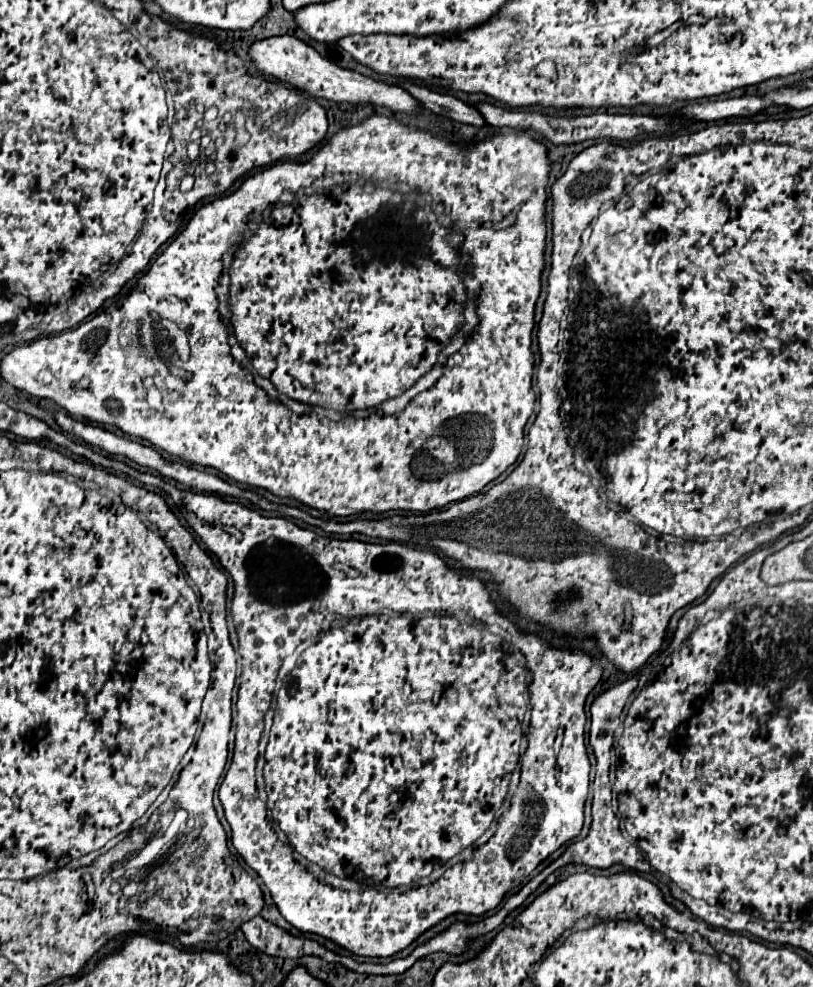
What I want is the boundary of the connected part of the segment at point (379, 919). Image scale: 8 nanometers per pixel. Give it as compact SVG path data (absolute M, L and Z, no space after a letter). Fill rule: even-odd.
M177 492L177 494L179 494L179 496L177 496L177 500L181 500L181 504L183 504L183 508L185 508L185 510L187 510L187 512L185 512L185 520L187 520L187 524L189 524L189 526L191 526L191 528L193 528L193 530L195 530L195 532L197 532L197 534L199 534L199 536L201 536L201 538L209 538L209 540L205 540L205 546L207 546L207 548L209 548L209 550L211 550L211 552L213 552L213 554L215 554L215 556L217 556L217 558L219 558L219 562L221 562L221 566L223 566L223 568L225 568L225 571L226 571L226 572L227 572L227 573L228 573L228 574L229 574L229 575L230 575L230 577L231 577L231 578L232 578L232 579L233 579L233 584L235 584L235 594L233 594L233 600L231 600L231 611L230 611L230 618L231 618L231 622L233 622L233 626L235 626L235 632L237 632L237 638L239 638L239 654L241 654L241 656L243 656L243 658L241 658L241 668L243 668L243 670L241 670L241 684L239 684L239 698L237 698L237 704L235 704L235 706L237 706L237 710L235 710L235 712L237 712L237 726L235 726L235 754L233 754L233 760L231 760L231 766L229 766L229 770L227 770L227 774L225 774L225 780L223 780L223 782L221 782L221 786L219 786L219 800L221 800L221 804L223 804L223 810L225 810L225 818L227 818L227 822L229 822L229 826L231 826L231 842L233 842L233 846L235 846L235 850L237 850L237 852L239 852L239 854L241 854L241 856L243 856L243 858L245 858L245 862L247 862L247 864L249 864L249 866L251 866L251 868L253 868L253 870L255 870L255 872L257 872L257 874L259 874L259 878L261 878L261 880L263 880L263 884L265 884L265 886L267 886L267 888L269 888L269 892L271 892L271 896L273 896L273 902L275 902L275 904L277 904L277 908L279 908L279 912L281 912L281 916L283 916L283 918L285 918L285 920L287 920L287 922L291 922L291 924L293 924L293 926L295 926L295 928L297 928L297 930L299 930L299 932L311 932L311 934L319 934L319 936L323 936L323 938L329 938L329 940L333 940L333 942L337 942L337 944L339 944L339 946L343 946L343 948L347 948L347 950L351 950L351 952L353 952L353 954L359 954L359 956L371 956L371 958L375 958L375 956L383 956L383 958L387 958L387 956L393 956L393 954L397 954L397 952L399 952L399 950L403 950L403 948L407 948L407 946L409 946L409 944L411 944L411 942L413 942L413 940L415 940L415 938L417 938L417 936L419 936L419 934L423 934L423 932L425 932L425 930L427 930L427 928L431 928L431 926L435 926L435 924L437 924L437 922L441 922L441 920L443 920L443 918L447 918L447 916L451 916L451 914L457 914L457 912L461 912L461 914L475 914L475 916L479 916L479 914L485 914L485 912L489 912L489 910L493 910L493 908L495 908L495 906L497 906L497 904L499 904L499 902L501 902L501 898L503 898L503 896L505 896L505 892L509 892L509 890L511 890L511 888L513 888L513 886L517 886L517 884L519 884L519 882L521 882L521 880L523 880L523 878L527 878L527 876L529 876L529 874L531 874L531 872L533 872L533 870L535 870L535 868L537 868L537 866L539 866L539 862L543 862L543 860L545 860L545 858L547 858L547 856L549 856L549 854L553 854L553 852L555 852L555 850L557 850L557 848L559 848L559 846L563 846L563 844L565 844L565 842L569 842L569 840L571 840L571 838L575 838L575 836L577 836L577 834L579 834L579 832L581 832L581 826L583 826L583 808L585 808L585 800L587 800L587 794L589 794L589 758L587 758L587 752L585 752L585 744L583 744L583 732L585 732L585 720L587 720L587 716L585 716L585 710L583 710L583 706L585 706L585 698L587 698L587 694L589 694L589 692L591 692L591 690L593 690L593 688L595 688L595 684L597 684L597 682L599 682L599 678L601 678L601 666L599 666L599 664L597 664L597 660L591 660L591 658L589 658L589 656L585 656L585 654L583 654L583 652L581 652L581 650L559 650L559 648L553 648L553 646L547 646L547 644L545 644L545 642L541 642L541 638L537 638L537 636L525 636L525 634L521 634L521 632L519 632L519 630L517 630L517 632L515 632L515 626L513 626L513 622L509 622L509 620L507 620L507 618L503 618L503 616L501 616L501 614L499 614L499 612L497 612L497 608L495 608L495 604L493 604L493 600L491 600L491 596L489 596L489 594L487 594L487 590L485 590L485 586L483 586L483 584L481 584L481 580L479 580L479 578L475 578L475 576L465 576L465 574L463 574L463 572L457 572L457 570L453 570L453 568L449 568L449 566L447 566L447 564L445 564L445 562L443 562L443 560L441 560L441 558L439 558L439 556L437 556L437 554L433 554L433 552L427 552L427 550L417 550L417 548L409 548L409 546L405 546L405 544L397 544L397 542L387 542L387 544L373 544L373 542L361 542L361 541L359 541L359 540L353 540L353 539L349 539L349 540L341 540L341 539L337 539L337 538L333 538L333 537L329 537L329 536L319 536L319 534L315 534L315 532L313 532L313 530L305 530L305 528L299 528L299 526L297 526L297 524L293 524L293 522L291 522L291 520L289 520L289 518L279 518L279 516L261 516L261 514L259 514L259 512L255 512L255 510L251 510L251 508L245 508L245 506L241 506L241 504L237 504L237 502L225 502L225 500L221 500L221 498L217 498L217 496L213 496L213 494L199 494L199 492ZM315 600L325 600L325 602L323 602L323 604L321 604L321 606L317 606L317 610L313 610L313 602L315 602ZM329 600L333 600L333 602L331 602L331 606L335 606L335 620L339 620L339 618L347 618L347 622L343 622L343 624L335 624L335 626L331 626L331 630L329 630L329 632L327 632L327 634L321 634L321 636L319 636L319 638L317 638L317 642L315 642L315 644L313 644L313 646L311 646L311 648L307 648L307 650L305 650L305 652L303 652L303 654L301 654L301 656L299 656L299 660L297 660L297 668L295 668L295 670L293 670L293 672L291 672L291 676L289 676L289 682L287 682L287 684L285 684L285 686L283 686L283 688L281 688L281 690L279 690L279 692L277 692L277 708L275 708L275 716L273 716L273 728L271 728L271 736L269 736L269 746L267 746L267 752L265 752L265 760L267 760L267 764L265 764L265 770L263 770L263 774L265 774L265 782L267 782L267 794L269 794L269 802L267 802L267 804L265 804L265 802L263 802L263 800L261 800L261 798L259 798L259 792L257 792L257 780L255 780L255 764L257 764L257 762L255 762L255 760L257 760L257 756L259 756L259 740L261 740L261 734L263 734L263 730L265 730L265 720L263 720L263 716L265 716L265 712L267 712L267 710L269 710L269 708L271 708L271 702L273 702L273 698L275 698L275 680L277 680L277 670L279 670L279 666L281 666L281 662L283 662L283 658L285 658L285 656L287 656L287 654L289 654L289 652L291 652L291 650L293 650L293 640L291 640L291 638L299 638L299 634L301 634L301 632L303 632L303 626L305 626L305 622L303 622L303 620L307 620L307 622L319 622L319 624L321 624L321 630L323 630L323 622L321 622L321 620L323 620L323 618L325 618L325 616L327 616L327 614L325 614L325 612L331 612L331 606L329 606ZM373 606L375 606L375 610L381 610L381 612L377 612L377 614L369 614L369 616L363 616L363 618L361 618L361 616L357 616L357 618L349 618L349 616L351 616L351 614L353 614L353 612L355 612L355 610L367 610L367 608L373 608ZM525 666L527 666L527 672L529 672L529 696L531 696L531 722L529 722L529 726L527 726L527 730L525 730L525 728L523 728L523 724L521 724L521 722L523 722L523 716L525 716L525 698L523 698L523 692L525 692L525 680L521 680L521 676L523 676L523 678L525 678ZM565 716L569 716L569 762L565 762L565 730L567 730L567 718L565 718ZM559 728L561 728L561 730L563 730L563 736L561 736L561 746L559 746L559 756L557 756L557 754L555 754L555 748L553 748L553 744L555 744L555 738L557 738L557 734L559 734ZM523 730L525 730L525 738L527 738L527 750L525 750L525 754L523 754L523 756L521 756L521 778L520 778L520 770L519 770L519 769L520 769L520 765L518 765L518 766L517 766L517 756L519 756L519 754L521 754L521 732L523 732ZM507 784L509 784L509 786L508 786L508 789L509 789L509 793L508 793L508 795L507 795L507 798L506 798L506 799L510 799L510 798L511 798L511 806L509 806L509 810L507 810L507 812L505 812L505 814L501 814L501 816L499 816L499 820L497 820L497 822L496 822L496 821L494 821L494 822L493 822L493 823L491 823L491 820L493 820L493 818L495 818L495 812L497 812L497 808L499 808L499 806L501 806L501 804L503 804L503 800L505 800L505 794L507 794ZM267 808L269 808L269 810L271 810L271 814L273 814L273 822L275 822L275 824L277 824L277 826L279 826L279 828L281 828L281 830L283 830L283 832L285 832L285 834L287 834L287 837L286 837L286 835L285 835L285 834L284 834L284 833L283 833L283 832L282 832L282 831L281 831L281 830L277 830L277 831L278 831L278 833L277 833L277 832L275 832L275 828L273 828L273 826L271 826L271 822L269 822L269 818L267 818ZM287 840L289 840L289 844L291 844L291 846L293 846L293 848L297 848L297 850L299 850L299 852L301 852L301 854L303 854L303 856L305 856L305 858L307 858L307 860L311 860L311 862L317 862L317 864L319 864L319 866L321 866L321 868L323 868L323 870L325 870L325 871L323 871L323 870L321 870L321 869L320 869L320 867L319 867L319 866L318 866L318 865L317 865L317 864L314 864L314 863L310 863L310 864L309 864L309 865L308 865L308 868L307 868L307 866L305 866L305 864L299 864L299 863L305 863L305 859L304 859L304 858L303 858L303 857L302 857L302 856L301 856L301 855L300 855L300 854L299 854L299 853L298 853L298 852L297 852L297 853L293 853L293 852L291 852L291 846L289 846L289 844L287 844L287 842L284 842L284 841L287 841ZM351 878L367 878L367 880L373 880L373 882L377 882L377 884L385 884L385 886L391 886L391 888L393 888L393 886L399 886L399 884L407 884L407 882L413 882L413 880L419 880L419 878L423 878L423 879L421 879L421 880L420 880L420 881L419 881L419 884L420 884L420 885L422 885L422 886L415 886L415 888L409 888L409 890L407 890L407 892L397 892L397 890L375 890L375 888L367 888L367 890L361 890L361 892L351 892L351 891L353 891L353 890L357 890L357 888L358 888L358 889L359 889L359 887L360 887L360 884L359 884L359 883L357 883L357 882L354 882L354 881L353 881L353 880L352 880L352 879L351 879Z

